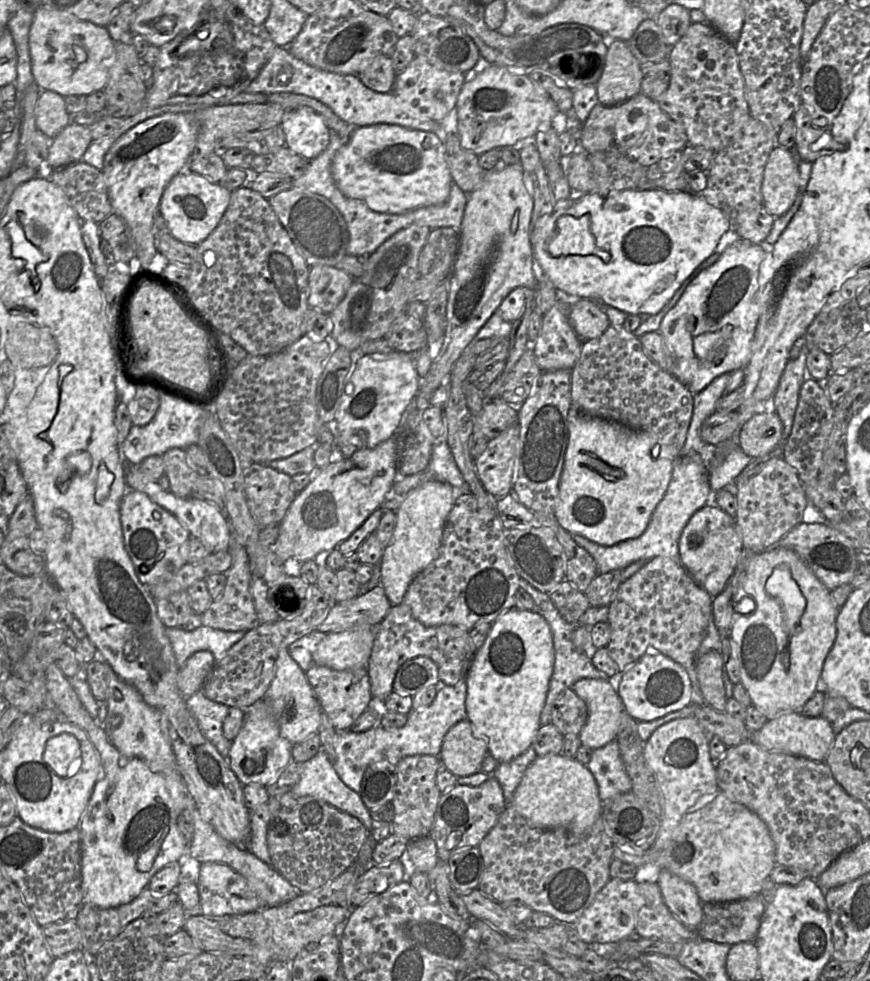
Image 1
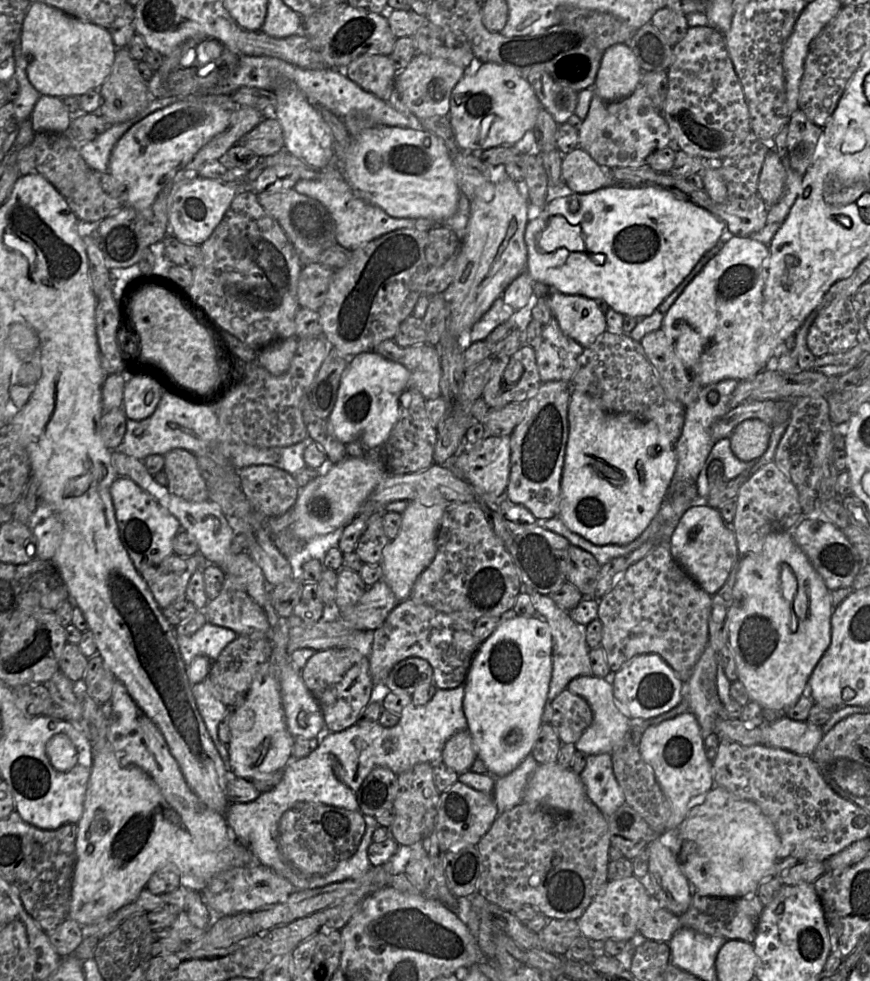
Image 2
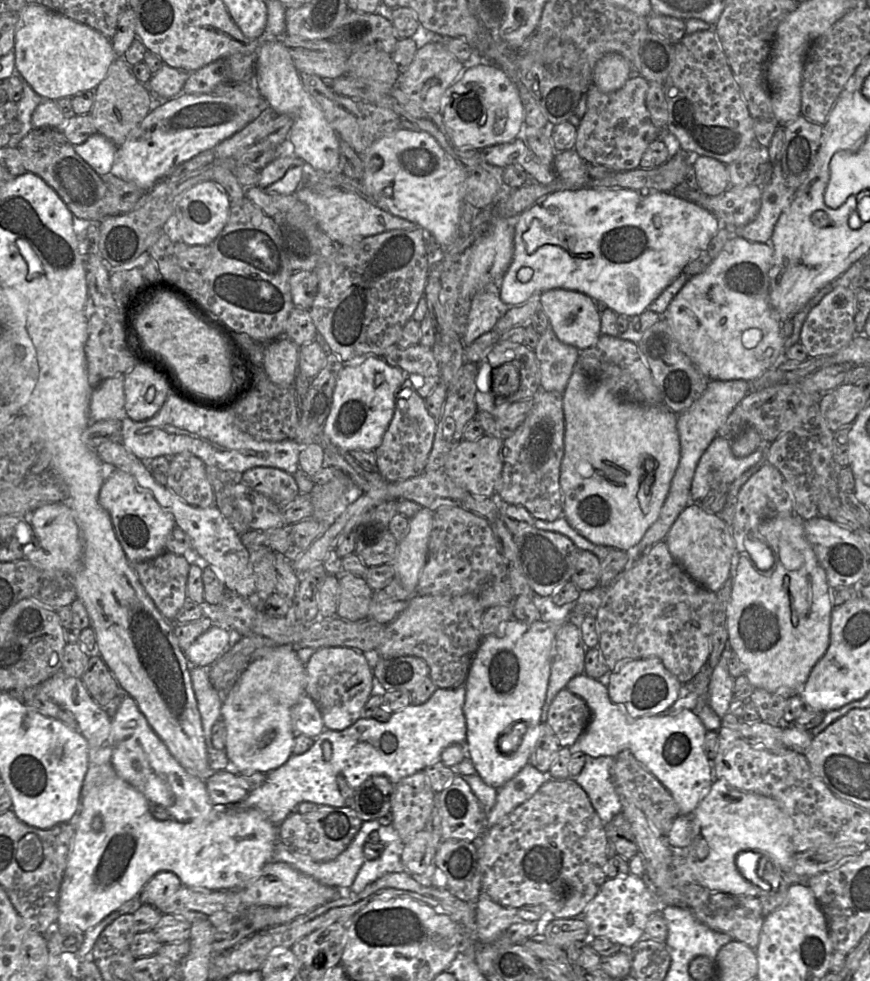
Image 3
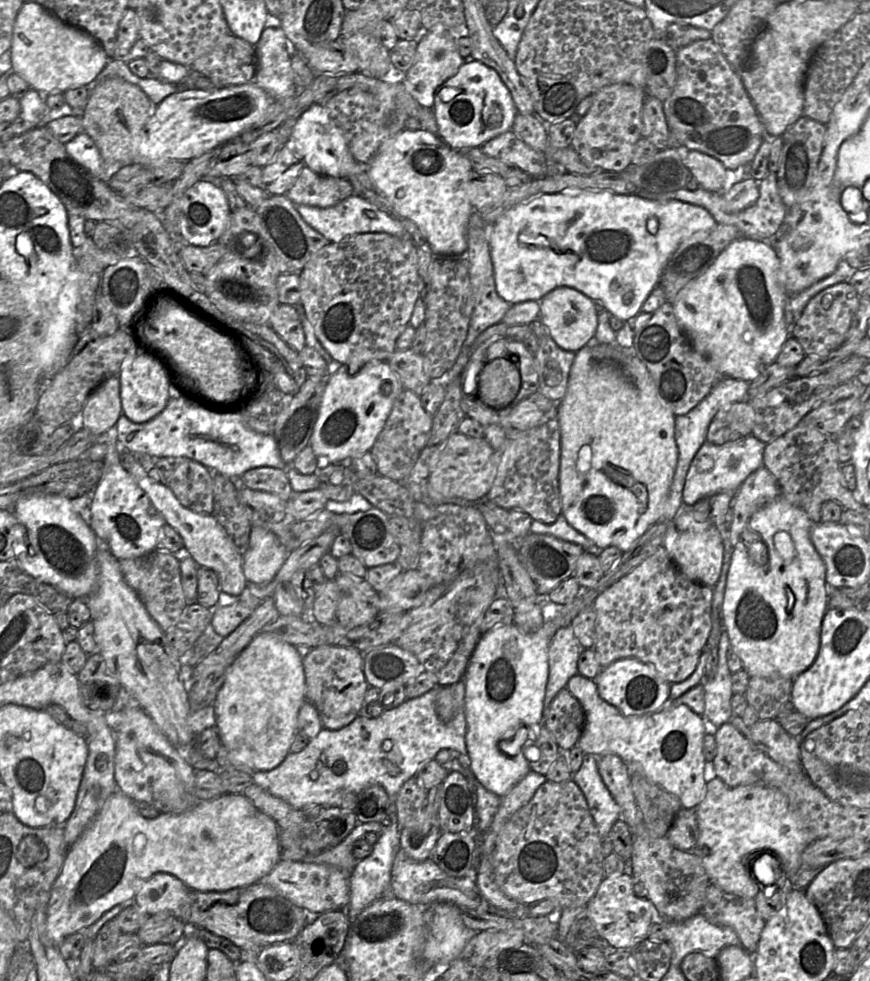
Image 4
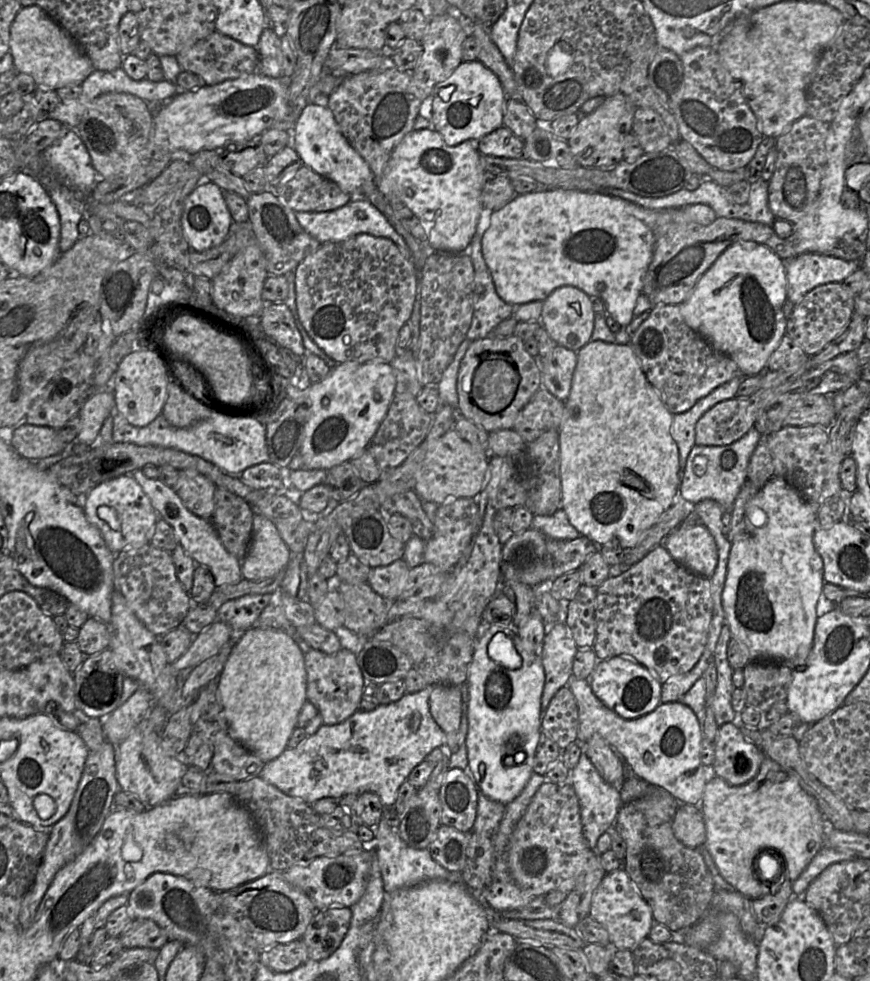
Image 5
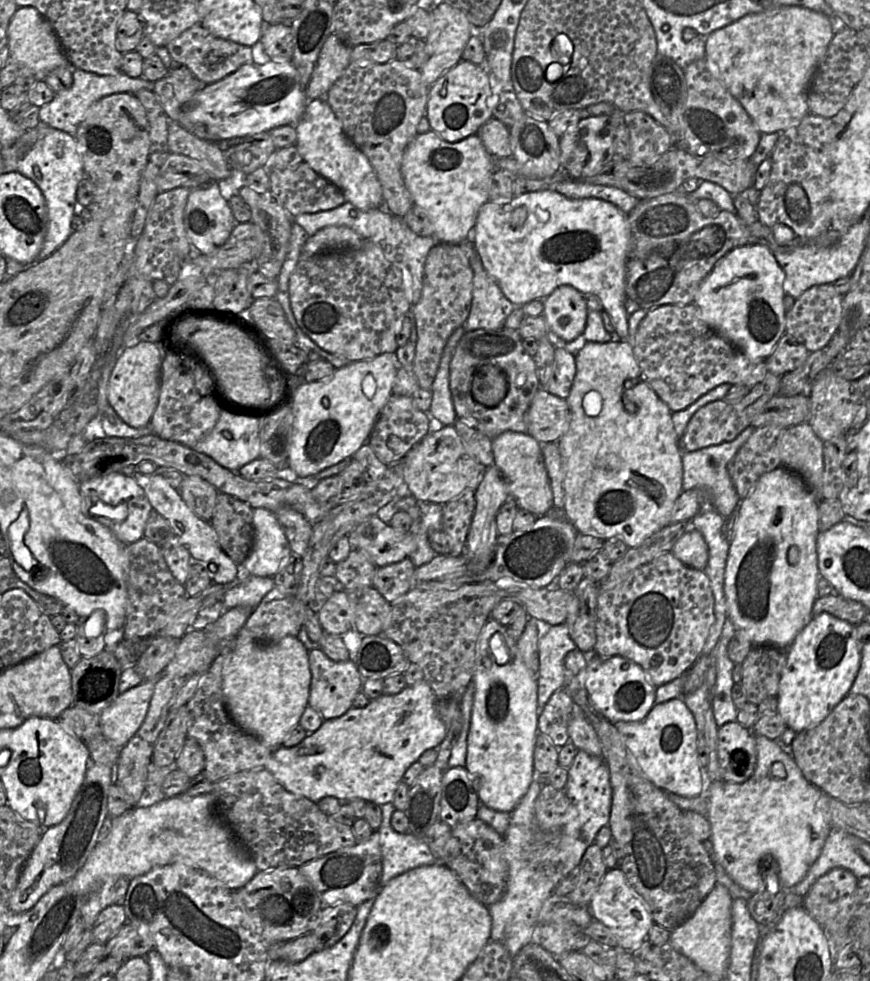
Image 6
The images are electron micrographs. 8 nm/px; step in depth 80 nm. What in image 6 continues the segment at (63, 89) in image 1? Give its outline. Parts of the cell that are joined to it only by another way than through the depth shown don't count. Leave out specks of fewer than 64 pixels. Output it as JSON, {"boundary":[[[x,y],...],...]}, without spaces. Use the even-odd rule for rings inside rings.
{"boundary":[[[35,7],[17,8],[9,23],[7,37],[11,58],[38,75],[45,75],[59,66],[70,65],[53,28]]]}

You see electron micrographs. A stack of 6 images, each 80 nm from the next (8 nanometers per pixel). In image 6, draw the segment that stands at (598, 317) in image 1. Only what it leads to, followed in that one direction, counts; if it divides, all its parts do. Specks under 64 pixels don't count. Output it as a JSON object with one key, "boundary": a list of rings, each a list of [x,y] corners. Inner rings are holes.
{"boundary":[[[561,285],[543,300],[548,329],[555,337],[573,343],[580,341],[588,309],[584,294],[570,285]]]}

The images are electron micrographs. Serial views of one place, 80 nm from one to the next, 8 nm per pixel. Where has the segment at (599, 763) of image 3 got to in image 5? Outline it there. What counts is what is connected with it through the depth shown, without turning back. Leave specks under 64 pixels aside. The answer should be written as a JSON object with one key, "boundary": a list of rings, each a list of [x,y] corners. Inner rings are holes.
{"boundary":[[[584,752],[580,755],[576,767],[569,773],[569,783],[573,786],[579,800],[584,837],[589,847],[595,851],[600,836],[615,825],[617,814],[622,806],[620,792],[601,777]]]}

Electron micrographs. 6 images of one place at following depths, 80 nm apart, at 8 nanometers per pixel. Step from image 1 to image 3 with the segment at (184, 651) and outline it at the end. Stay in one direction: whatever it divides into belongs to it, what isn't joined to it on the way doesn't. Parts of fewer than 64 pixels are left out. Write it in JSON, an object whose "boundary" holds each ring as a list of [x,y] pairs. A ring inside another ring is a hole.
{"boundary":[[[213,624],[185,650],[185,655],[192,665],[211,667],[233,642],[232,631]]]}

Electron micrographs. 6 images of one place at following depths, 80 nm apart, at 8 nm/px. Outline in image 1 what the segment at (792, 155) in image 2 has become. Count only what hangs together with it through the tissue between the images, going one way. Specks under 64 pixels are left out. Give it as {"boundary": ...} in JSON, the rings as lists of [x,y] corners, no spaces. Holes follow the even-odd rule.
{"boundary":[[[804,105],[795,111],[792,119],[796,125],[795,149],[803,161],[813,163],[822,154],[830,139],[829,125],[816,125],[808,109]]]}

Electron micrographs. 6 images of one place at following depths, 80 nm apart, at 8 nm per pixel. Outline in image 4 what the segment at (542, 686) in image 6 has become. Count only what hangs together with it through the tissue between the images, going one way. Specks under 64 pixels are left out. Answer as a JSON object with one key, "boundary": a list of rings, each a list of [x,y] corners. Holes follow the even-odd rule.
{"boundary":[[[571,625],[562,627],[553,636],[548,649],[549,676],[546,686],[541,726],[544,725],[549,706],[560,690],[566,688],[569,679],[578,674],[577,663],[582,647]]]}

